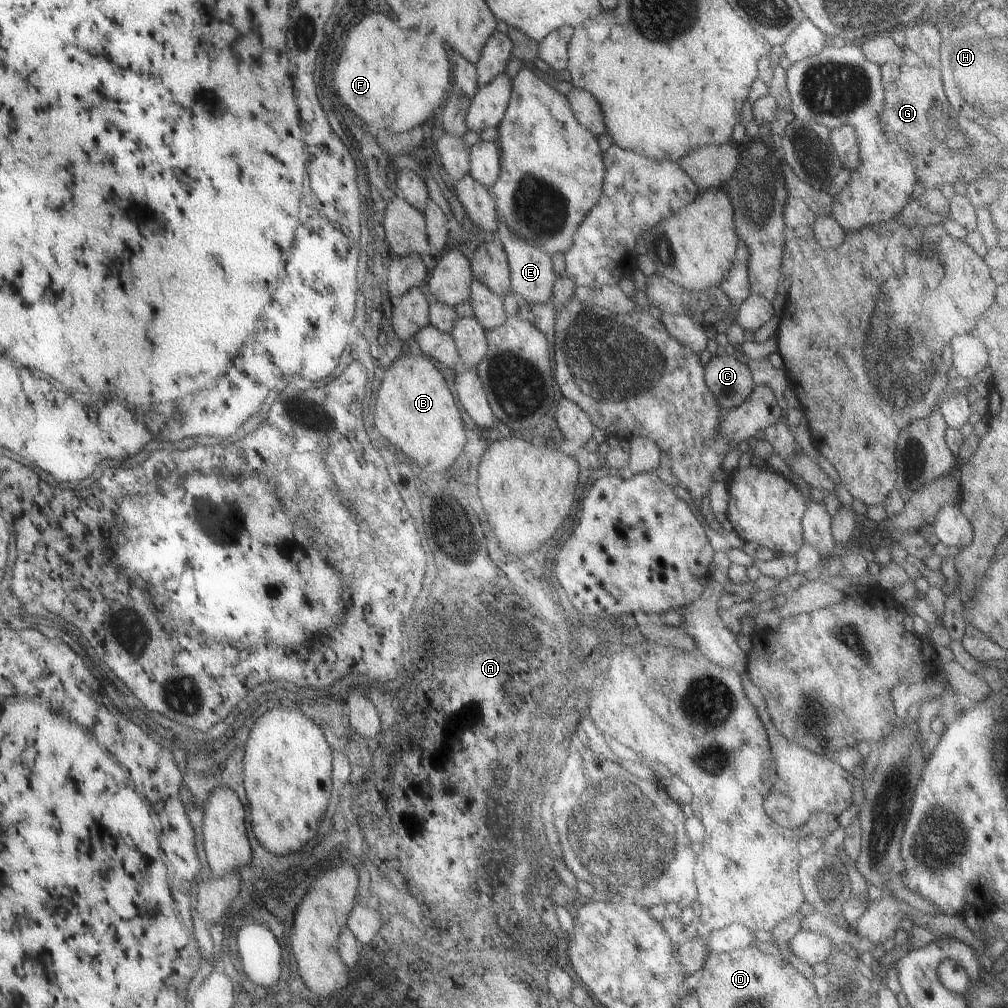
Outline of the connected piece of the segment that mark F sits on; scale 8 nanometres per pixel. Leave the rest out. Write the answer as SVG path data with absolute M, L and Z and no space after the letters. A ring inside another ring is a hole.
M367 12L349 28L337 66L333 68L333 86L341 102L347 104L363 122L393 132L409 130L427 120L433 110L446 100L452 87L443 44L439 42L439 46L435 44L435 48L429 48L427 36L401 28L397 20L381 12ZM405 38L407 46L401 44Z

